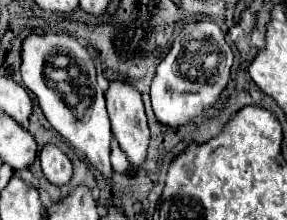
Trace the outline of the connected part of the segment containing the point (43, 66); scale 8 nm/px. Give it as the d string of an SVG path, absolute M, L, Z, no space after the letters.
M29 35L23 41L21 75L27 89L37 95L39 107L57 133L77 147L95 169L111 179L111 125L105 109L105 97L97 87L95 65L87 49L69 35Z

